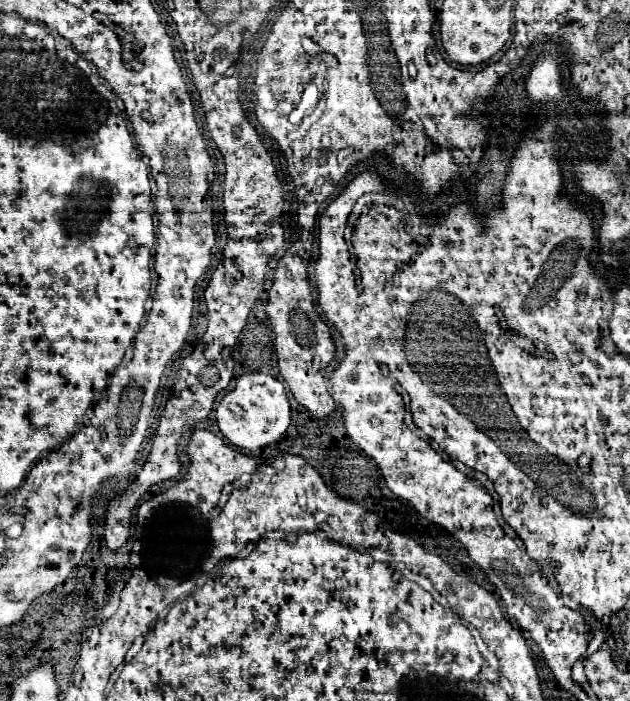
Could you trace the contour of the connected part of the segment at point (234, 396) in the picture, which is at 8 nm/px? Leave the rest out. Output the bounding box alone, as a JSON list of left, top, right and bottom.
[216,374,290,452]

